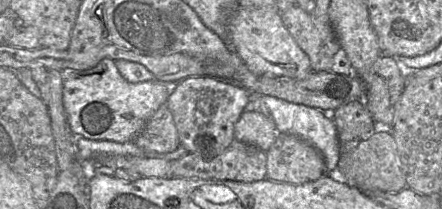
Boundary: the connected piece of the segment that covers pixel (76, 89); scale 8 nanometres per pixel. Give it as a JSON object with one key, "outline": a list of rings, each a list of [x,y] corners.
{"outline":[[[103,58],[93,68],[86,70],[65,69],[61,71],[61,74],[63,80],[63,106],[72,134],[76,137],[91,140],[108,140],[118,143],[134,141],[151,116],[161,105],[167,103],[173,86],[155,79],[141,83],[129,83],[121,76],[115,62],[109,58]]]}

